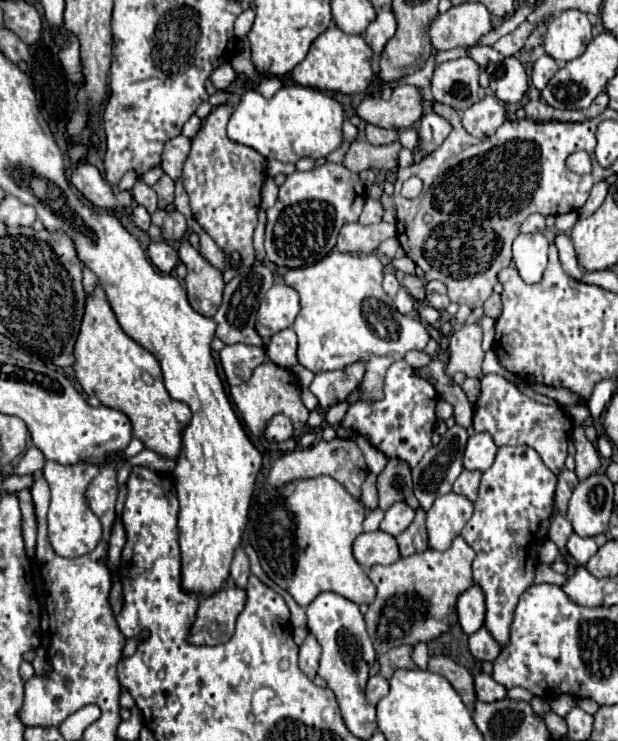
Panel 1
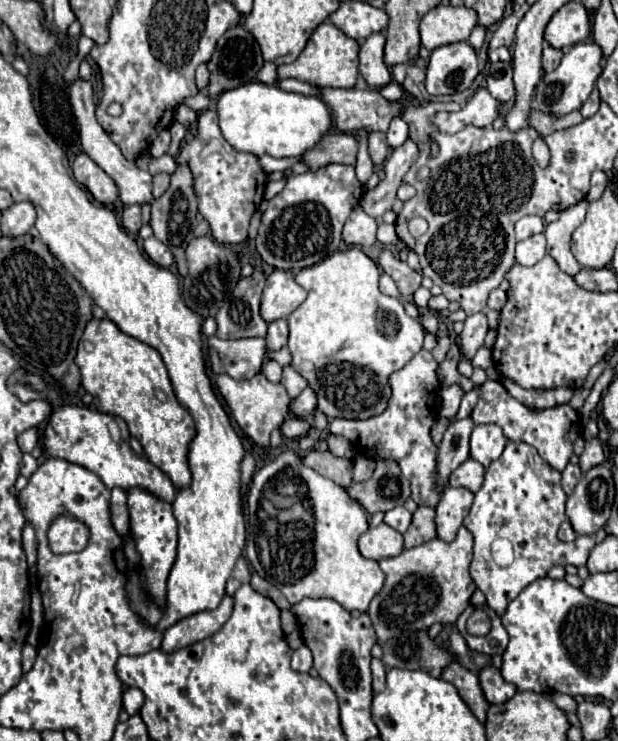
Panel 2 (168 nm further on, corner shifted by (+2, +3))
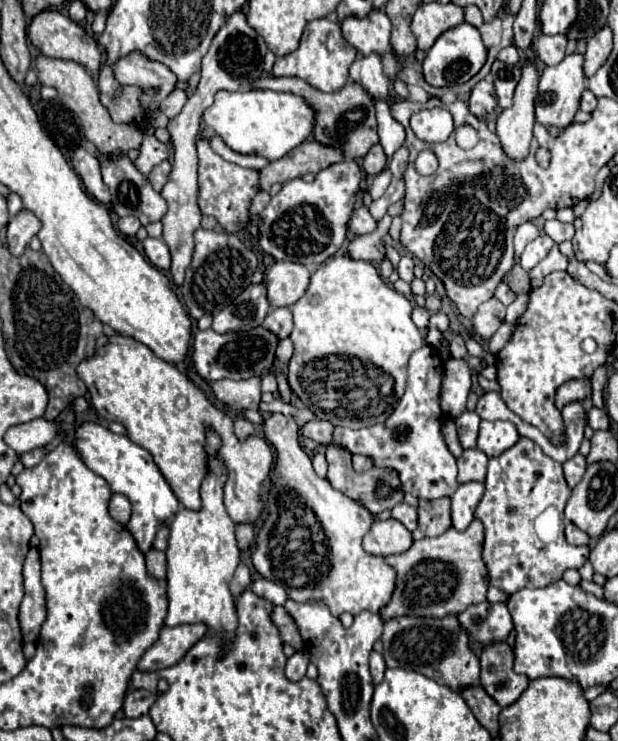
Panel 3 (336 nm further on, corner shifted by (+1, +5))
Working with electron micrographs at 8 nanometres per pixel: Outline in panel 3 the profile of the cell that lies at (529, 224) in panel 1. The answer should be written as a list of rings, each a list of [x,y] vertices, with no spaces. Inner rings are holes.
[[[533,222],[521,224],[517,228],[517,232],[515,232],[515,256],[519,258],[519,252],[523,252],[523,248],[527,246],[527,242],[535,240],[537,236],[539,236],[539,230],[537,230],[537,226]]]

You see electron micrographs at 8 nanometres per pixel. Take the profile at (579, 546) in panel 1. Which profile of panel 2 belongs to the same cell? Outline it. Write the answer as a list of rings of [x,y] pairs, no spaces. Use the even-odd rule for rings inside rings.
[[[508,442],[502,456],[486,468],[484,486],[476,494],[464,526],[474,536],[472,580],[498,616],[506,612],[510,600],[514,600],[526,584],[546,576],[554,564],[586,564],[596,545],[593,536],[578,536],[570,543],[556,538],[558,526],[566,520],[564,506],[566,494],[560,486],[560,472],[550,468],[550,464],[538,456],[536,448],[526,442]]]

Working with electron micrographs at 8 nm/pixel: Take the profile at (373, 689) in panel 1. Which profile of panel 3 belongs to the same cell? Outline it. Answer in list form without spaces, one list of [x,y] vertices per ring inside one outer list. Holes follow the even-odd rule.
[[[373,652],[371,654],[371,660],[369,660],[369,666],[371,666],[371,676],[373,676],[373,682],[379,684],[383,680],[383,672],[385,672],[385,660],[379,652]]]

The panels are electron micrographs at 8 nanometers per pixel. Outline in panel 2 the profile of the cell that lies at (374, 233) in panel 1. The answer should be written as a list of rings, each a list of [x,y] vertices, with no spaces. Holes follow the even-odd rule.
[[[358,206],[344,224],[342,240],[346,244],[358,244],[368,248],[376,242],[376,232],[378,232],[378,222],[372,216],[366,216],[366,212],[362,212],[362,208]]]

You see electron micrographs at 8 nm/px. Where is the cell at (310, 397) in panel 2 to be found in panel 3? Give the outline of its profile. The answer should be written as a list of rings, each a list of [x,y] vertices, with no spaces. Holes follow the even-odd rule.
[[[271,414],[263,422],[263,430],[277,450],[277,462],[271,476],[271,496],[265,502],[267,518],[255,538],[255,570],[281,584],[291,600],[323,602],[333,616],[343,612],[357,616],[363,610],[377,614],[391,600],[395,570],[385,558],[371,556],[361,546],[363,534],[373,524],[371,512],[315,474],[311,458],[299,442],[293,442],[299,438],[299,426],[291,418]]]

